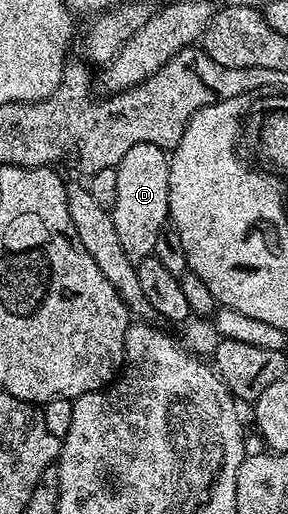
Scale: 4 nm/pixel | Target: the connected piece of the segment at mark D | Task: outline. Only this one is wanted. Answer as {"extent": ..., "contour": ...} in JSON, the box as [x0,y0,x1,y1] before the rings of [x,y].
{"extent":[111,143,169,263],"contour":[[[135,143],[116,167],[117,190],[111,207],[115,232],[134,263],[154,256],[156,237],[169,221],[169,153],[151,143]]]}

